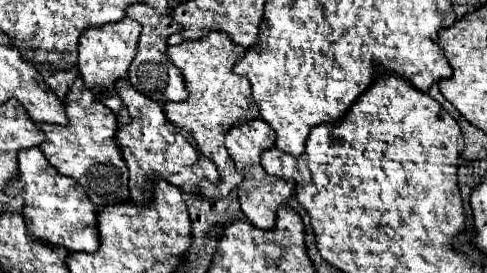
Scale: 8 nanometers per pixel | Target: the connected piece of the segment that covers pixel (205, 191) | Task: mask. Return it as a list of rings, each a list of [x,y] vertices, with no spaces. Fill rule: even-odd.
[[[214,30],[200,40],[190,40],[190,42],[182,42],[178,46],[170,46],[168,54],[170,54],[170,60],[184,74],[188,98],[184,102],[166,102],[164,104],[166,118],[172,124],[176,124],[180,130],[188,132],[196,140],[198,150],[204,156],[208,156],[220,172],[220,184],[202,184],[200,194],[206,200],[226,198],[234,188],[238,188],[242,184],[242,174],[236,170],[234,160],[230,158],[230,154],[224,146],[224,136],[230,132],[230,128],[252,122],[260,116],[258,106],[252,100],[250,82],[232,72],[234,64],[244,58],[246,48],[234,44],[226,32]]]

